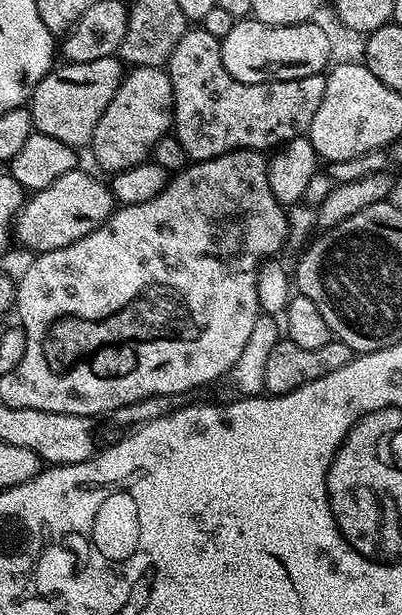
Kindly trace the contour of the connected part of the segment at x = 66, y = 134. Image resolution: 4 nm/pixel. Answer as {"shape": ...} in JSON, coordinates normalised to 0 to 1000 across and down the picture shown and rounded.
{"shape":[[[289,89],[236,94],[231,101],[154,106],[149,114],[122,115],[80,146],[80,207],[87,215],[124,220],[124,226],[144,226],[167,236],[216,237],[244,207],[244,193],[254,193],[254,180],[274,174],[274,161],[284,161],[299,133],[308,130],[313,112]]]}

